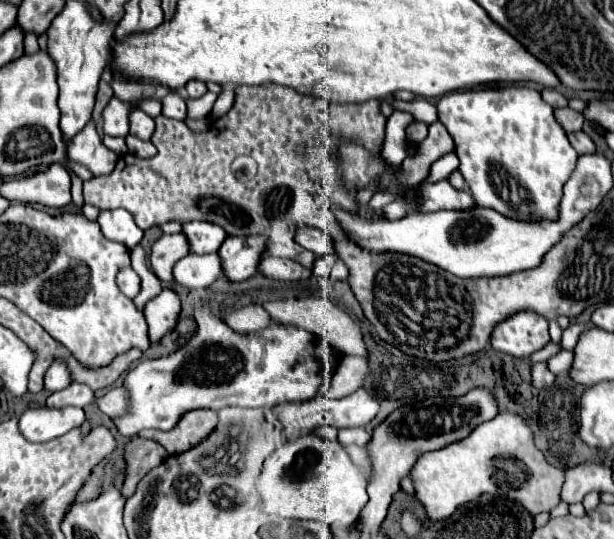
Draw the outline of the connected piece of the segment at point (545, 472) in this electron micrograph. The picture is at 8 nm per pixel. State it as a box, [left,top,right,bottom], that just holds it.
[411,413,565,519]

